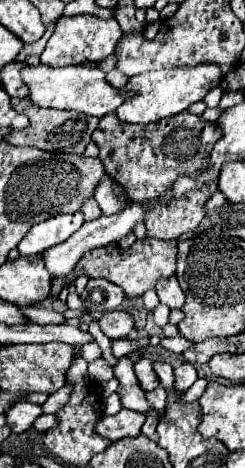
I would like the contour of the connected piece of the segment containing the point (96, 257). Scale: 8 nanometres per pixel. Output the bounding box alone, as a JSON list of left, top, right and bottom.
[51,238,177,298]

